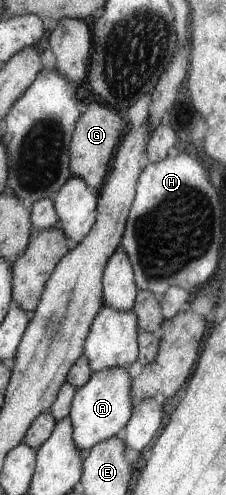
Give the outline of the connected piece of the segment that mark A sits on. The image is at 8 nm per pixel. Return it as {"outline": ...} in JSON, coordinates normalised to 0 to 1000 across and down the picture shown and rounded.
{"outline":[[[473,743],[416,749],[398,768],[336,786],[305,840],[323,853],[332,895],[358,913],[376,915],[425,895],[535,879],[588,834],[584,776],[562,743]]]}

